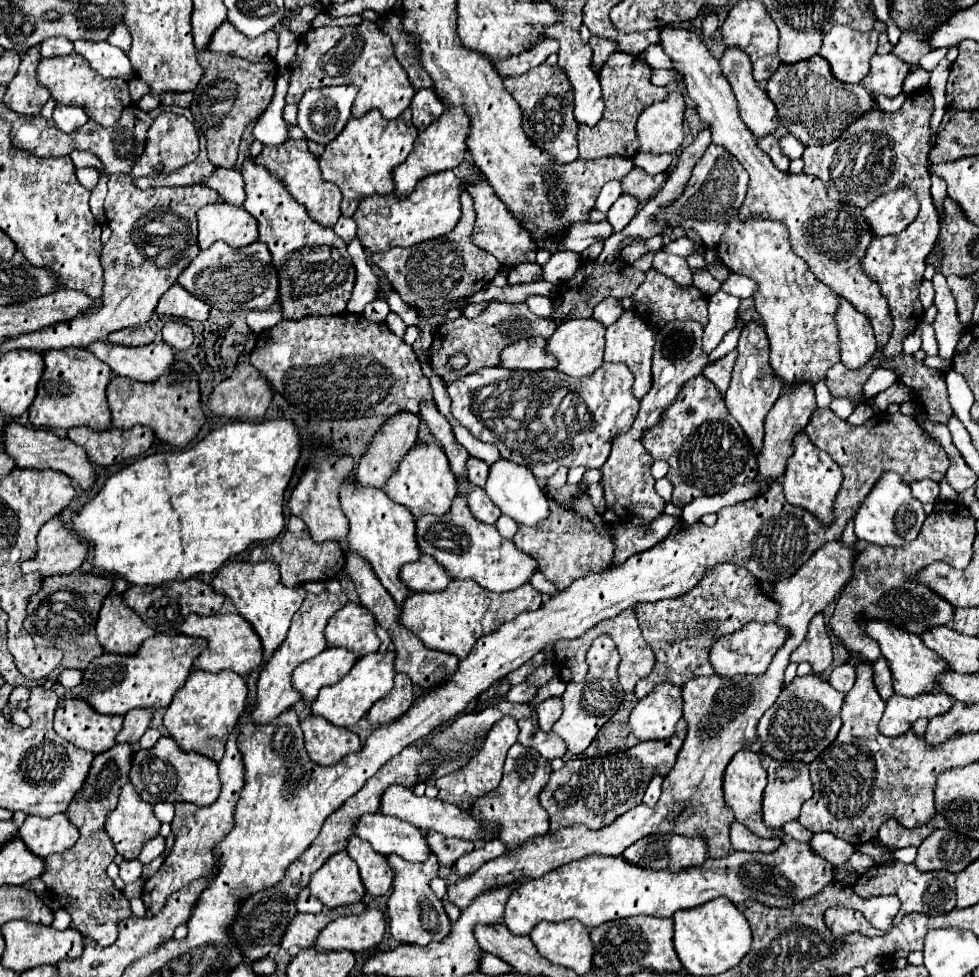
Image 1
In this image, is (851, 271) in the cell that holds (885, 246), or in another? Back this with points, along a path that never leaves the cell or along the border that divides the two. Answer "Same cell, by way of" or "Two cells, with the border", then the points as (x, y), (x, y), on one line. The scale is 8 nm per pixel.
Two cells, with the border (876, 237), (871, 242), (865, 257), (862, 257), (861, 266), (863, 272), (870, 276), (870, 279), (880, 284), (881, 292), (885, 296)

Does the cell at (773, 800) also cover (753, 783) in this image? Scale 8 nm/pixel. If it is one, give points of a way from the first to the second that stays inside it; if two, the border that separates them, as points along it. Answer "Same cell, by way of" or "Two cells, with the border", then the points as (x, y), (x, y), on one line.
Two cells, with the border (765, 760), (768, 784), (762, 801), (762, 819), (767, 826), (782, 829)

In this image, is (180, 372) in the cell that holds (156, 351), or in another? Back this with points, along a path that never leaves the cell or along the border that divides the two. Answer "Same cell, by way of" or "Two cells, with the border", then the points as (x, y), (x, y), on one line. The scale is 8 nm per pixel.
Two cells, with the border (115, 374), (130, 378), (131, 380), (138, 380), (139, 382), (154, 382), (164, 373), (170, 371), (173, 362), (177, 358)

